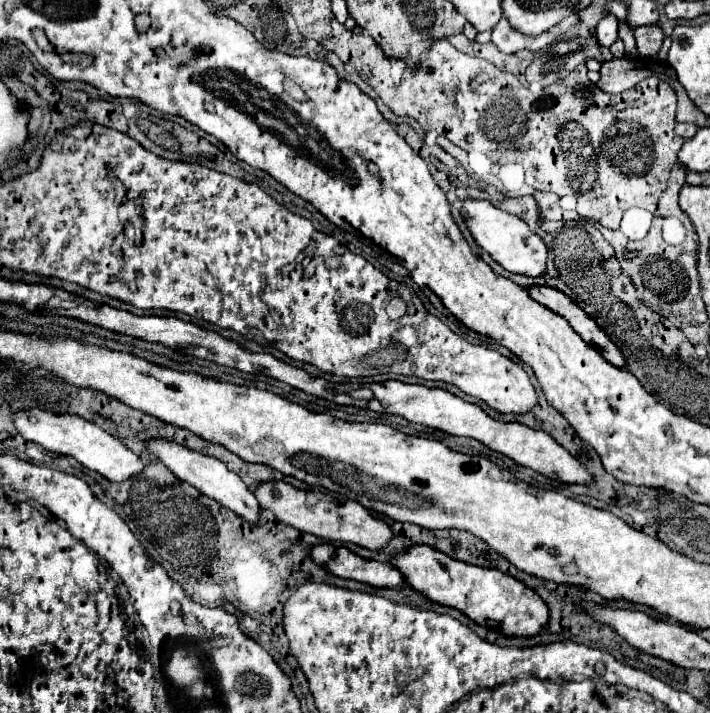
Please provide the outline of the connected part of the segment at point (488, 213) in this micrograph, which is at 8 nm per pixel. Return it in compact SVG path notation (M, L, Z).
M464 199L462 211L466 217L466 227L472 233L474 241L506 271L522 273L528 277L538 277L544 273L544 265L548 257L546 245L536 233L528 229L528 225L520 217L504 213L498 207L494 207L490 201L480 201L480 199Z

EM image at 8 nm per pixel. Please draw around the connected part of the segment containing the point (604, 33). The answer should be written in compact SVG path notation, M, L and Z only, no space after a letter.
M604 15L596 27L596 37L600 45L610 47L618 39L618 19L614 15Z

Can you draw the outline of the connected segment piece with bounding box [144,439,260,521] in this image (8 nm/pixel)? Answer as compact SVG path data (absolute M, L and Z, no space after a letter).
M148 439L146 443L146 449L160 461L164 463L180 481L184 483L190 483L192 487L196 487L200 493L204 493L206 497L218 501L222 507L238 513L240 517L248 519L248 521L258 521L258 515L260 515L260 505L256 503L256 497L252 495L252 491L238 479L238 475L234 475L232 471L228 471L224 467L222 461L214 459L214 457L208 457L208 455L202 455L198 451L188 451L188 447L184 445L178 445L178 443L172 443L168 439Z

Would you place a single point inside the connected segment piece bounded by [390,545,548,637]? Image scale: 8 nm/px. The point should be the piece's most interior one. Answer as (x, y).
(489, 597)

